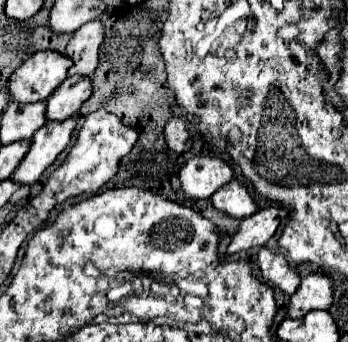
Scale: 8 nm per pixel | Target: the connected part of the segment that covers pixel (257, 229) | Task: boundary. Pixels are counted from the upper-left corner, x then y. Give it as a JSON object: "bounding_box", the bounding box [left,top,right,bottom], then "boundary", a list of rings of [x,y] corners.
{"bounding_box":[228,207,288,253],"boundary":[[[266,207],[260,209],[258,213],[242,219],[238,233],[234,235],[232,243],[228,245],[228,253],[238,253],[250,247],[262,247],[268,243],[268,239],[276,233],[278,225],[282,223],[282,219],[288,217],[288,209],[286,207]]]}

